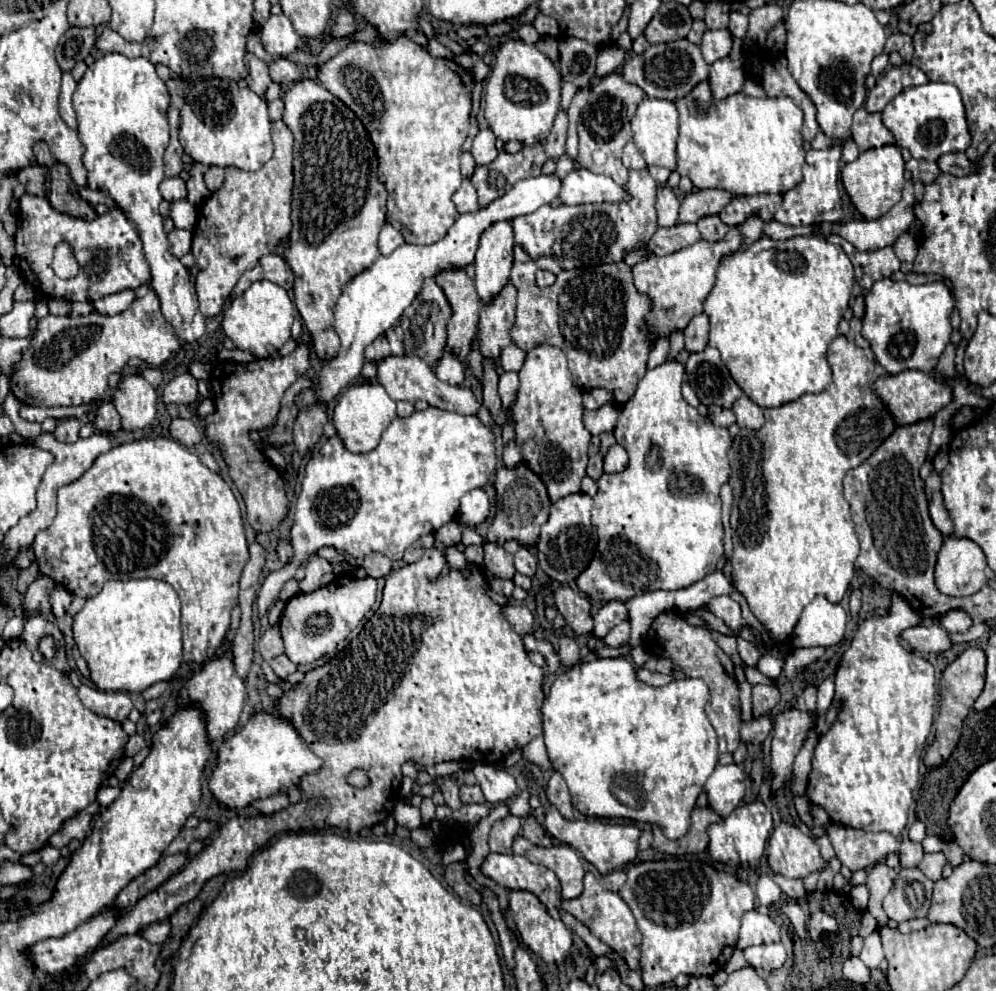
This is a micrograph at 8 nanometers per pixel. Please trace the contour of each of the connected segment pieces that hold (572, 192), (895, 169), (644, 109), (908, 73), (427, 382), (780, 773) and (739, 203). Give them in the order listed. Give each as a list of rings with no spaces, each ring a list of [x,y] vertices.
[[[578,168],[562,180],[560,200],[568,206],[588,202],[622,202],[628,200],[628,194],[612,178],[592,174],[586,168]]]
[[[888,144],[882,148],[870,148],[862,152],[854,162],[846,164],[842,168],[842,184],[852,200],[852,204],[858,208],[858,212],[866,220],[876,220],[884,216],[902,196],[904,188],[904,160],[898,146]]]
[[[644,98],[638,104],[638,110],[632,120],[634,144],[644,154],[648,166],[666,166],[670,170],[676,168],[676,140],[678,140],[678,110],[676,104],[670,100],[656,100]]]
[[[902,64],[902,66],[892,66],[890,70],[886,70],[880,80],[876,82],[876,86],[868,92],[866,98],[866,110],[868,112],[882,112],[884,106],[904,90],[904,80],[910,80],[910,86],[918,86],[918,84],[926,84],[928,78],[924,76],[924,72],[912,64]]]
[[[388,356],[388,358],[380,360],[378,362],[378,380],[386,388],[388,396],[396,402],[398,400],[408,400],[408,402],[426,400],[430,406],[436,406],[442,410],[454,410],[460,414],[476,414],[476,410],[480,406],[468,388],[460,388],[460,386],[454,388],[454,386],[448,386],[446,382],[438,380],[430,372],[430,366],[418,356]]]
[[[786,710],[774,716],[772,732],[772,788],[778,790],[792,776],[792,764],[802,744],[808,738],[808,732],[814,728],[818,712]]]
[[[756,194],[736,196],[722,212],[720,218],[726,226],[744,224],[748,216],[758,216],[762,222],[772,222],[774,212],[780,208],[782,194]]]

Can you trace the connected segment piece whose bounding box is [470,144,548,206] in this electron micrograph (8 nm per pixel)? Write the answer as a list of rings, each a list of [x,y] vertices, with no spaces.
[[[534,144],[516,154],[500,150],[494,162],[486,166],[476,166],[470,180],[478,190],[480,206],[488,206],[492,200],[502,198],[516,184],[516,180],[540,176],[546,160],[548,156],[542,144]]]

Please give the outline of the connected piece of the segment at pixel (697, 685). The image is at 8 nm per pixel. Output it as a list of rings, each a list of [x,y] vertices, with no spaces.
[[[594,658],[592,662],[582,662],[578,666],[572,666],[570,670],[564,670],[556,676],[548,698],[544,700],[542,706],[542,722],[544,722],[544,742],[546,742],[546,750],[552,762],[552,768],[556,772],[560,772],[568,784],[570,796],[572,796],[572,804],[584,814],[584,816],[600,816],[600,818],[630,818],[636,822],[650,822],[662,828],[664,836],[670,840],[680,840],[682,836],[686,836],[688,828],[690,828],[690,812],[694,810],[696,798],[700,796],[708,776],[712,774],[712,770],[716,768],[718,762],[718,738],[716,732],[704,712],[704,704],[708,700],[708,686],[704,684],[704,680],[700,678],[682,678],[682,680],[674,680],[662,688],[652,688],[642,684],[636,678],[636,672],[632,668],[632,664],[626,658]]]

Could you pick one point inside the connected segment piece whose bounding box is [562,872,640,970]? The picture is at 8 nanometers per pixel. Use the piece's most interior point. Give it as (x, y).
(608, 917)

